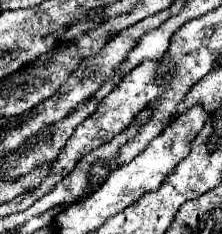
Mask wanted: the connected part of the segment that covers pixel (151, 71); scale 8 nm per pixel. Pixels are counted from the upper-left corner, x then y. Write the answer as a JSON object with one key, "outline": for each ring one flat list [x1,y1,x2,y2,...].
{"outline":[[146,60,146,62,142,62,140,66,136,66,130,74,126,74,126,76,122,78,122,82,100,102,100,108,76,128,76,132,72,134,72,138,68,138,66,146,60,150,60,156,54,160,48,176,46,176,44,182,34,190,34,194,22,194,22,196,18,196,16,200,22,200,22,198,26,198,26,196,28,196,28,200,30,200,30,198,34,198,34,200,42,198,42,196,48,194,48,192,54,188,54,184,58,184,58,182,74,168,74,164,78,164,88,152,96,150,96,148,102,146,104,142,110,142,116,134,120,134,124,128,128,128,130,122,132,122,132,118,140,112,140,108,144,108,152,98,160,96,160,86,156,86,156,84,154,84,154,78,152,78,152,76,156,74,156,68,158,68,158,66,160,66,160,62,150,62,150,60]]}

